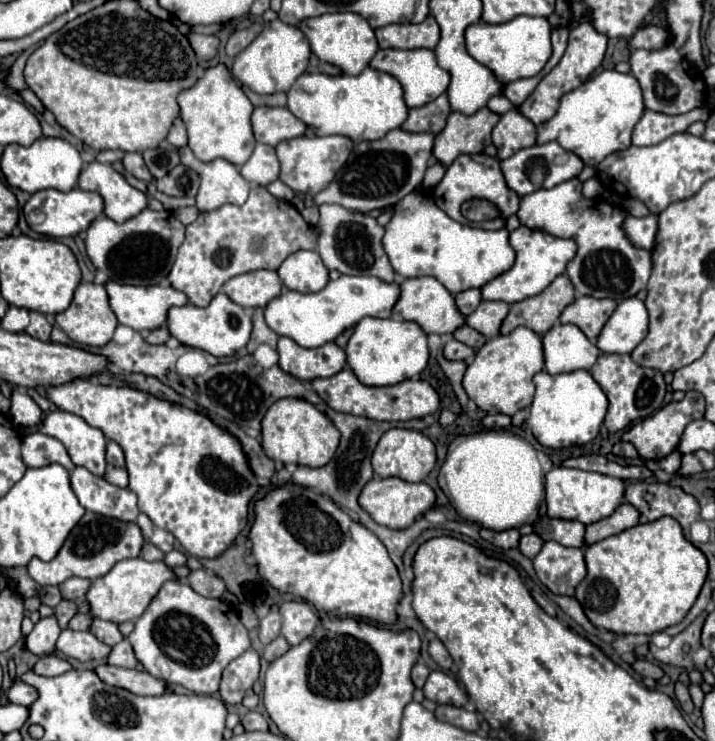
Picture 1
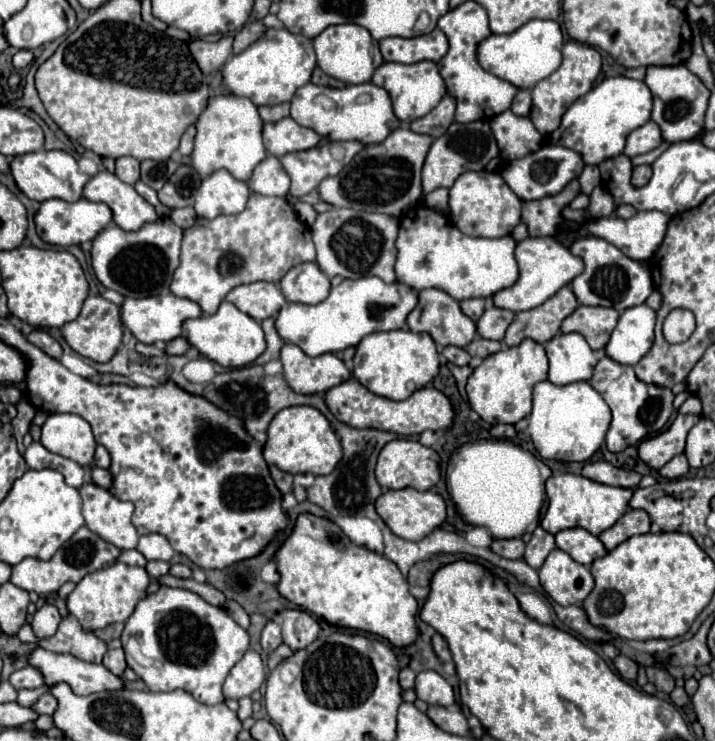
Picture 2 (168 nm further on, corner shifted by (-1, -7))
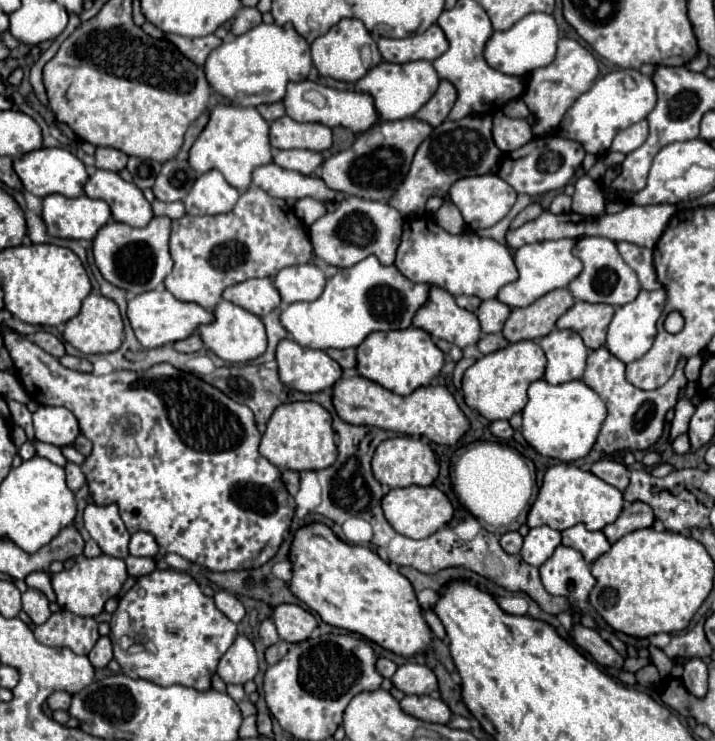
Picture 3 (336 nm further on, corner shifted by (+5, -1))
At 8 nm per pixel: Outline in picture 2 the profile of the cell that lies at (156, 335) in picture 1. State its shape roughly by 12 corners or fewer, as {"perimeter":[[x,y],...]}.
{"perimeter":[[184,336],[166,342],[166,354],[184,354],[190,348]]}

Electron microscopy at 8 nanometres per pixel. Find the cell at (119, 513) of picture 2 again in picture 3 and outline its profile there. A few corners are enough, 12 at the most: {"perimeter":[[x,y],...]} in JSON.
{"perimeter":[[90,504],[84,528],[100,550],[128,556],[130,534],[118,506]]}

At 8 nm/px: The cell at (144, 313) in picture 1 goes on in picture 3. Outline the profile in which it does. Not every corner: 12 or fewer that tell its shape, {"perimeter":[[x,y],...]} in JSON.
{"perimeter":[[168,290],[138,294],[126,314],[144,348],[214,322],[210,310]]}

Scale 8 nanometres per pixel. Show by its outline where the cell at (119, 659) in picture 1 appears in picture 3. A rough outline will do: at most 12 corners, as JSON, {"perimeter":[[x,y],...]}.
{"perimeter":[[98,638],[88,654],[94,668],[104,668],[112,660],[112,642]]}

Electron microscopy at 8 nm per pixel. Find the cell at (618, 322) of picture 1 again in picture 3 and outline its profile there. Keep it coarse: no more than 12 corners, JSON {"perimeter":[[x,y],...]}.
{"perimeter":[[666,288],[616,310],[606,348],[630,364],[654,338]]}

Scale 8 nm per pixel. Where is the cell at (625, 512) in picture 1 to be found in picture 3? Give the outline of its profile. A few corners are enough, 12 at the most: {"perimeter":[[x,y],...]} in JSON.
{"perimeter":[[632,502],[602,532],[614,544],[624,534],[650,528],[654,512]]}

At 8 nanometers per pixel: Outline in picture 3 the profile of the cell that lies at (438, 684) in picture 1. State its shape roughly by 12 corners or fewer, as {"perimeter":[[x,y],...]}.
{"perimeter":[[402,664],[392,684],[404,694],[430,694],[438,680],[428,666]]}

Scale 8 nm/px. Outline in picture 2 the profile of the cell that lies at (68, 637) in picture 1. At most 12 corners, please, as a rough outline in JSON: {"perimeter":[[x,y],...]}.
{"perimeter":[[66,616],[52,638],[38,640],[28,622],[22,642],[56,654],[100,664],[106,642],[84,632],[74,616]]}

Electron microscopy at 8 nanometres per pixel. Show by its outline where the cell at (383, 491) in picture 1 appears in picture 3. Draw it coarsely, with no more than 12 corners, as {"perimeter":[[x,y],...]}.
{"perimeter":[[436,486],[394,488],[382,510],[408,538],[428,538],[454,516]]}

